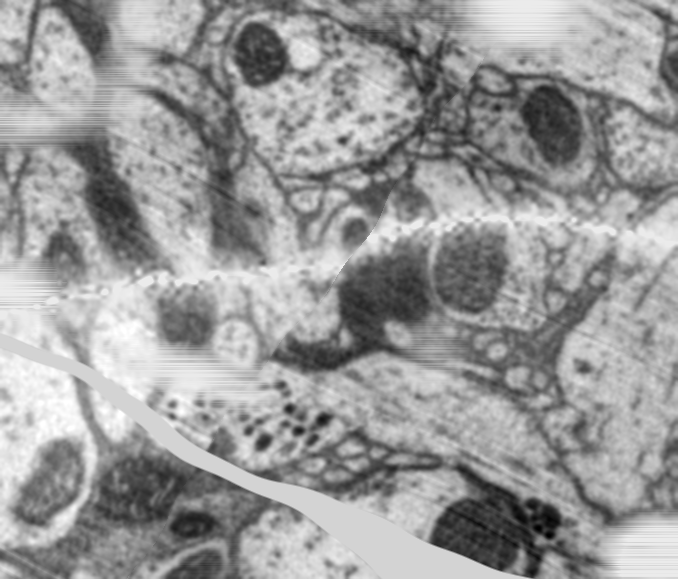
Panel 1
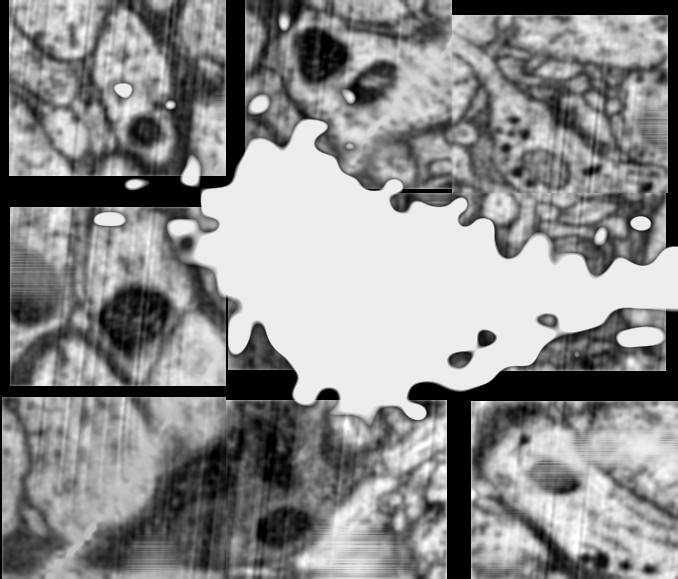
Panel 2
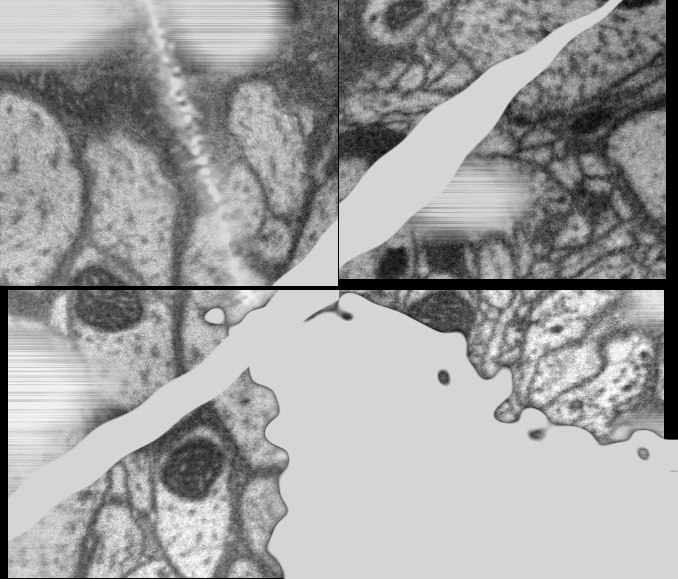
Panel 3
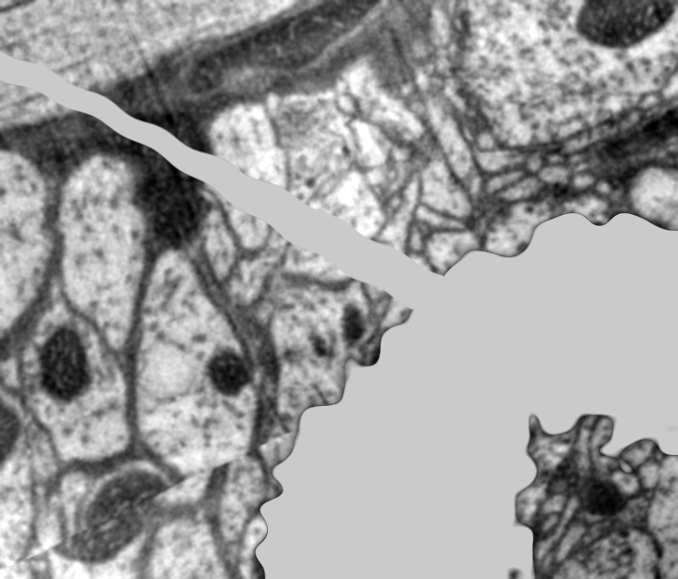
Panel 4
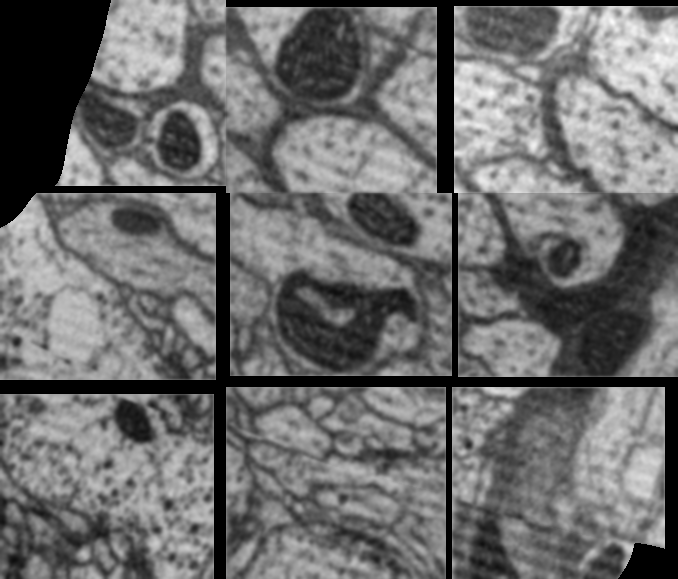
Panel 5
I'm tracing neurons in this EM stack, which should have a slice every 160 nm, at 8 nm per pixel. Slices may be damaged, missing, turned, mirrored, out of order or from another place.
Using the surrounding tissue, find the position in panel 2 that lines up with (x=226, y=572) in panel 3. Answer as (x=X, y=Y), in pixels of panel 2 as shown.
(x=149, y=30)

